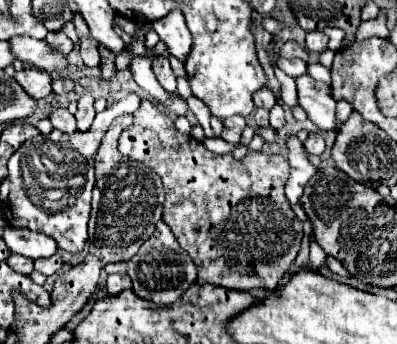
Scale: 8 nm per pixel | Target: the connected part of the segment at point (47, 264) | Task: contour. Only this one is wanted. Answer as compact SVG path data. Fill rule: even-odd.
M52 255L52 257L46 257L46 259L38 259L36 261L36 269L40 271L40 273L44 273L44 275L54 275L58 269L60 269L60 265L62 265L62 259L60 259L60 255Z

